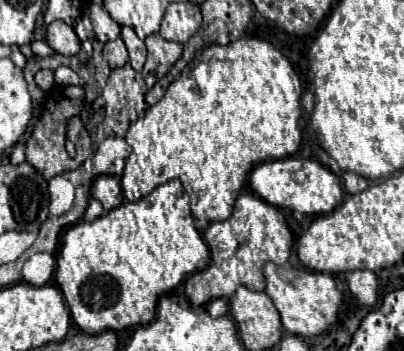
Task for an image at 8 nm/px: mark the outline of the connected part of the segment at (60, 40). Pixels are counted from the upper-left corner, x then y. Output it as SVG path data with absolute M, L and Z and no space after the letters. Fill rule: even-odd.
M55 20L47 26L47 42L51 48L63 56L75 56L81 50L81 40L75 30L63 20Z

